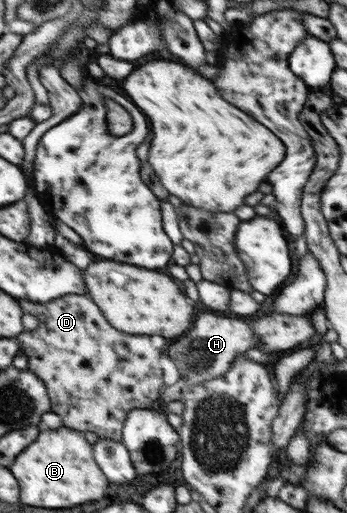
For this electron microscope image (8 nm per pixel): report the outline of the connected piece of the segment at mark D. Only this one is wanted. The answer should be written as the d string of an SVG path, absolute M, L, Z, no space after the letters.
M67 294L63 298L47 304L21 301L25 314L30 314L39 321L36 329L24 330L20 340L27 355L28 369L39 379L43 379L49 390L52 411L62 418L65 427L77 431L92 431L99 439L122 442L124 425L129 412L133 409L149 407L147 401L159 401L163 387L163 367L161 351L153 347L149 335L130 335L117 330L101 313L99 305L93 303L87 295Z

